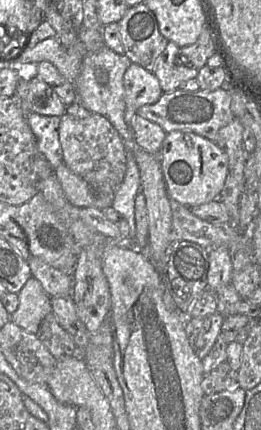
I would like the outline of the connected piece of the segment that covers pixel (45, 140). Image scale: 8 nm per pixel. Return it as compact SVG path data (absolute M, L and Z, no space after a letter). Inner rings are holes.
M37 113L26 114L38 150L49 162L53 171L63 162L63 151L59 140L59 116L44 116Z

